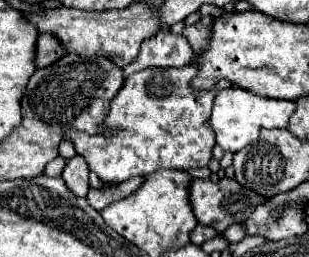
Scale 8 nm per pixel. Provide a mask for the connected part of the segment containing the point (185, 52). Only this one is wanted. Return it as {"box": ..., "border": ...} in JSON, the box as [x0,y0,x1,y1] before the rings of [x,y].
{"box":[123,29,193,75],"border":[[[169,29],[159,31],[155,39],[147,39],[141,45],[139,57],[123,67],[123,75],[143,71],[147,67],[183,67],[193,61],[193,51],[189,51],[189,43],[185,43],[183,35],[173,35]]]}

